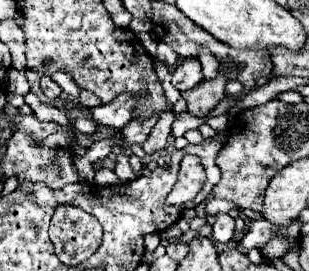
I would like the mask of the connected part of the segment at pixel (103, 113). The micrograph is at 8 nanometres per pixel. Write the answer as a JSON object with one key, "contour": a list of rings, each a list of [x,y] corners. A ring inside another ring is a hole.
{"contour":[[[127,94],[117,96],[111,104],[107,106],[96,106],[91,108],[92,120],[105,128],[113,128],[113,130],[123,130],[123,126],[129,124],[131,120],[131,106],[135,102],[129,100]]]}

